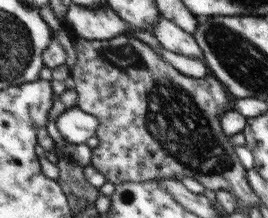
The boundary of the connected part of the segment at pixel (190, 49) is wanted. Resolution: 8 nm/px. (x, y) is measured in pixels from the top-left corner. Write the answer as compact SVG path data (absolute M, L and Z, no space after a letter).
M161 16L159 21L153 25L153 31L150 32L158 39L164 49L186 57L195 57L205 62L202 48L194 36L180 29L173 21L168 21Z

